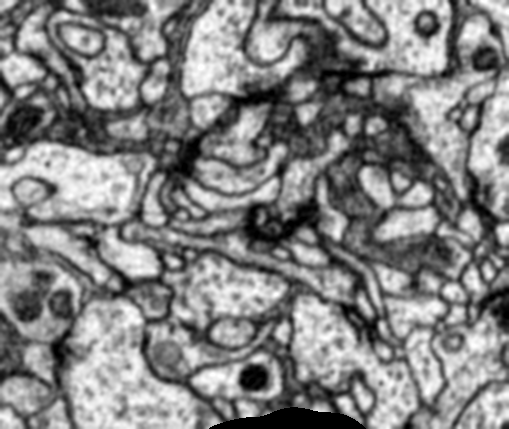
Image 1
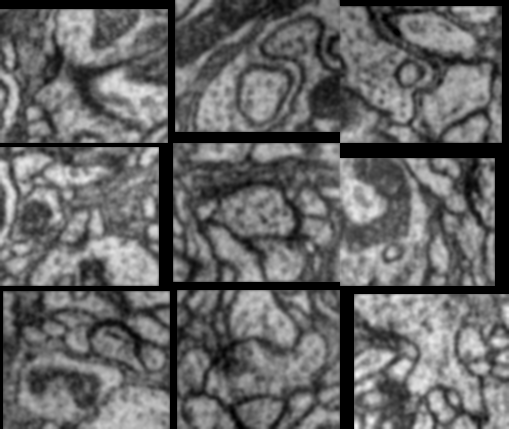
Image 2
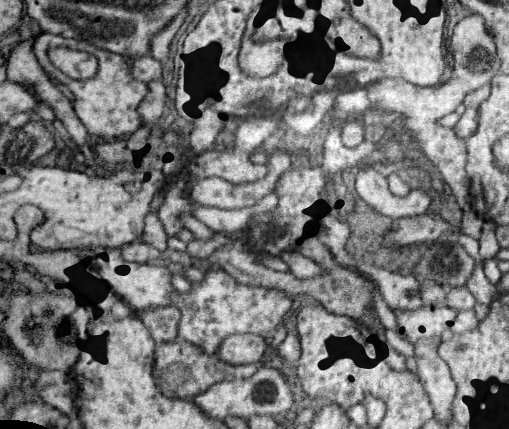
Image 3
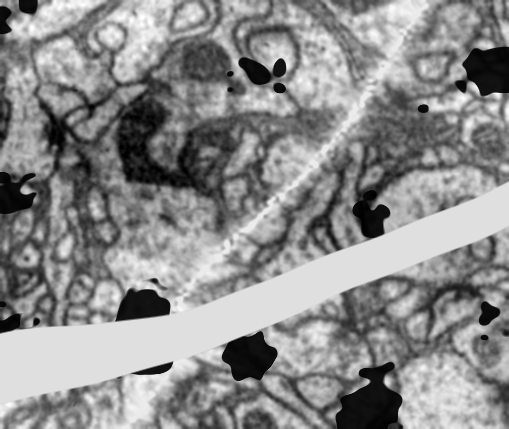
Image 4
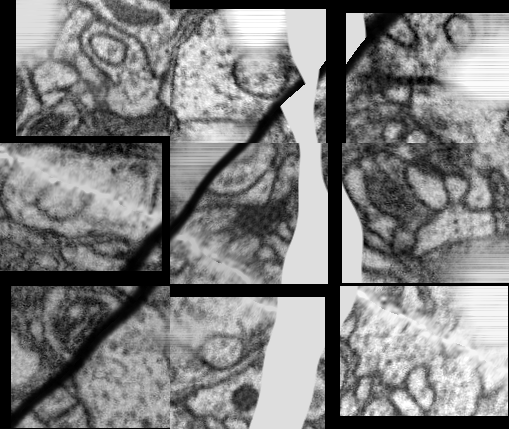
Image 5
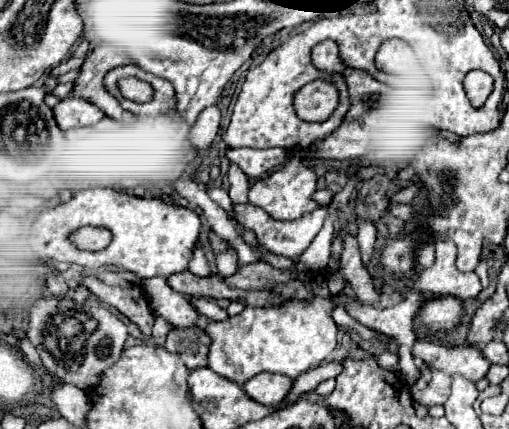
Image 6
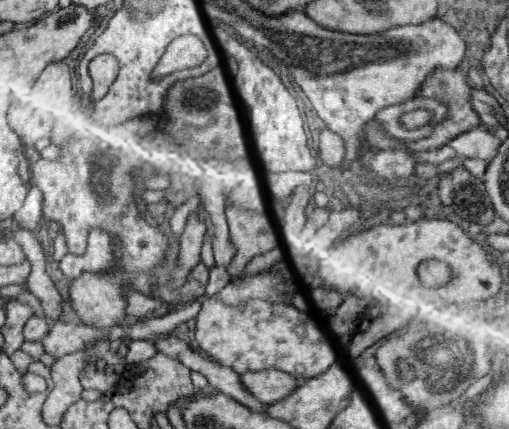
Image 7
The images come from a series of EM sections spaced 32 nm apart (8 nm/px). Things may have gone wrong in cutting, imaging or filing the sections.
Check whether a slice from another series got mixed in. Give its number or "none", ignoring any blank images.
none

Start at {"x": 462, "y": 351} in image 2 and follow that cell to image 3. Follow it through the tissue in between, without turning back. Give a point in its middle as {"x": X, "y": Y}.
{"x": 431, "y": 321}

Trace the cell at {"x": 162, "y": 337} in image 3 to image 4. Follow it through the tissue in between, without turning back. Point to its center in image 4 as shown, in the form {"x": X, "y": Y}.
{"x": 390, "y": 350}

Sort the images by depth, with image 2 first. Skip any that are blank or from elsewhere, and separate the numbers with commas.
2, 4, 7, 6, 5, 1, 3

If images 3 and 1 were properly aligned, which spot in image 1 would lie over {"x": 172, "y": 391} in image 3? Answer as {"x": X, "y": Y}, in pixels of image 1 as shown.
{"x": 162, "y": 371}

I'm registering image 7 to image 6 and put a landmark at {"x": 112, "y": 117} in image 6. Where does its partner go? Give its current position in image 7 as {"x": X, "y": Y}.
{"x": 441, "y": 147}

